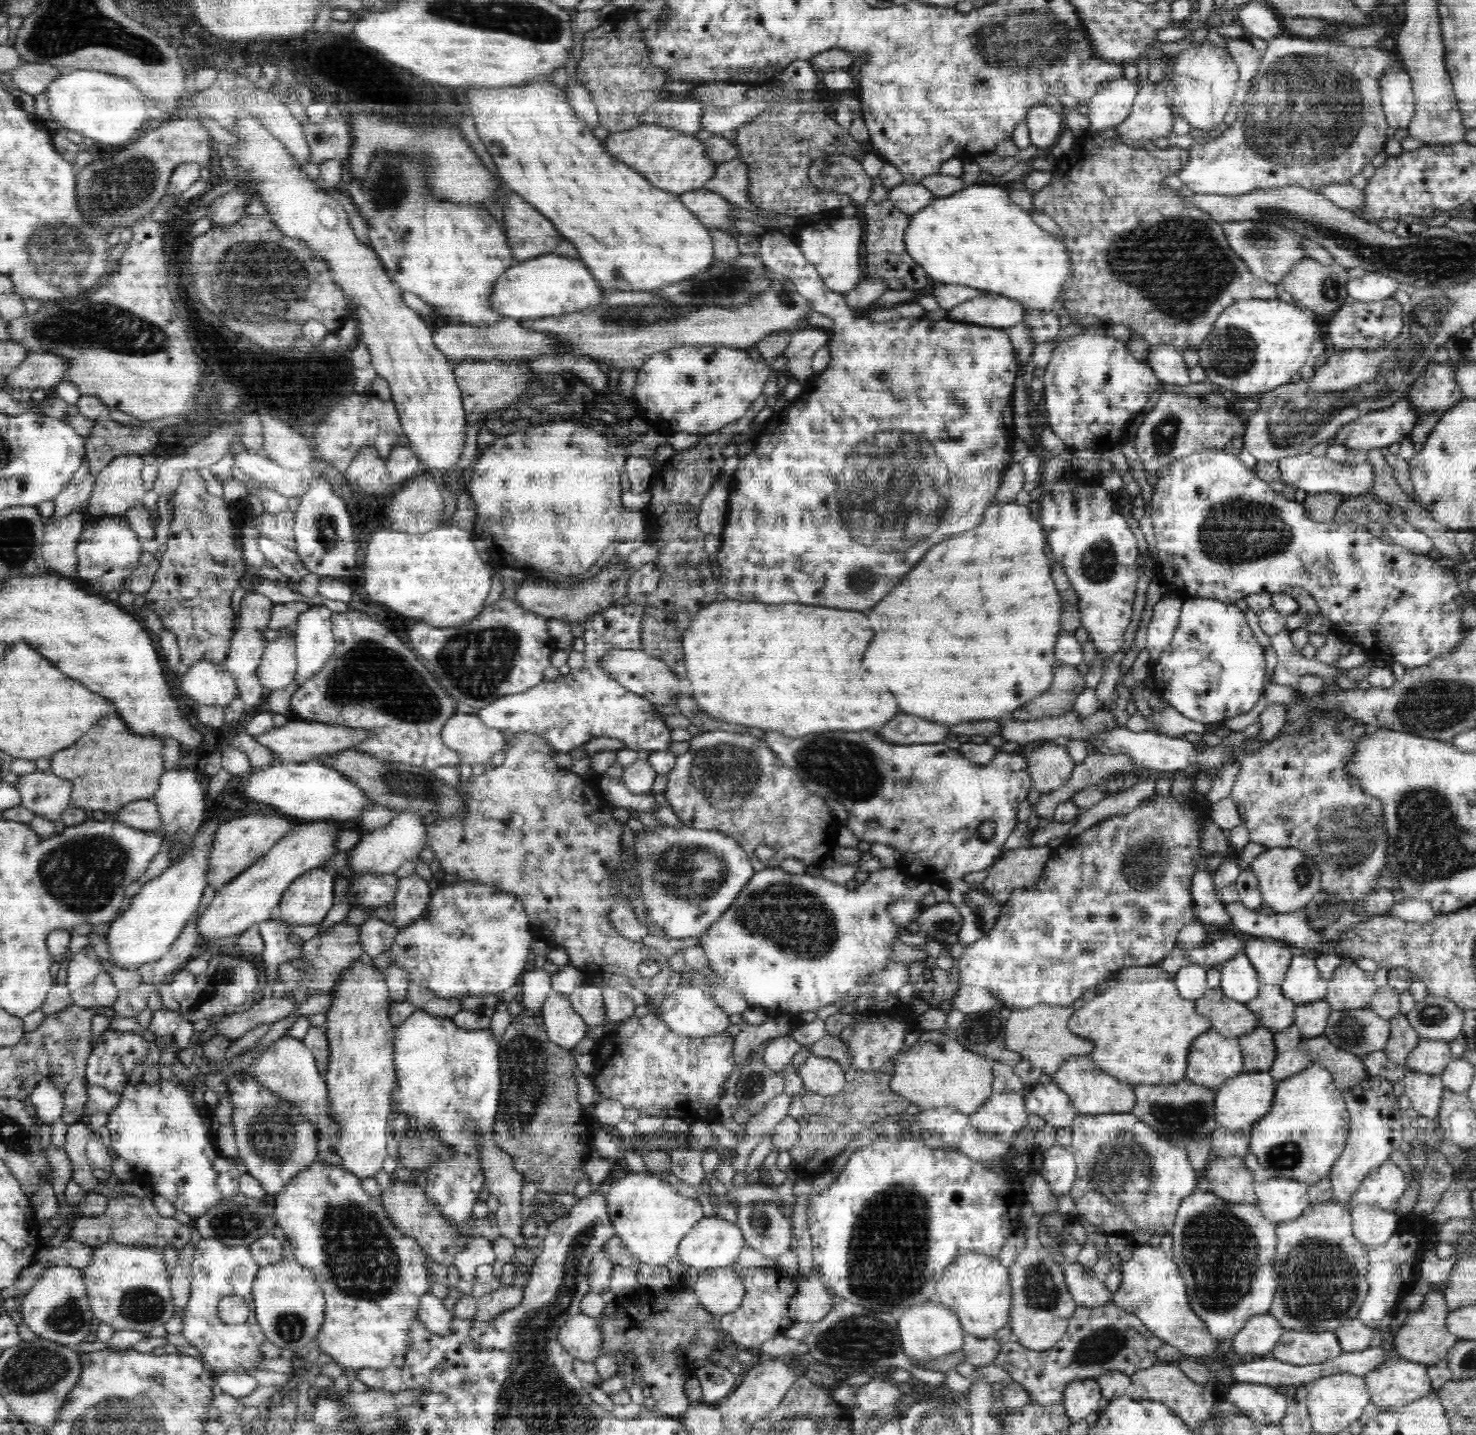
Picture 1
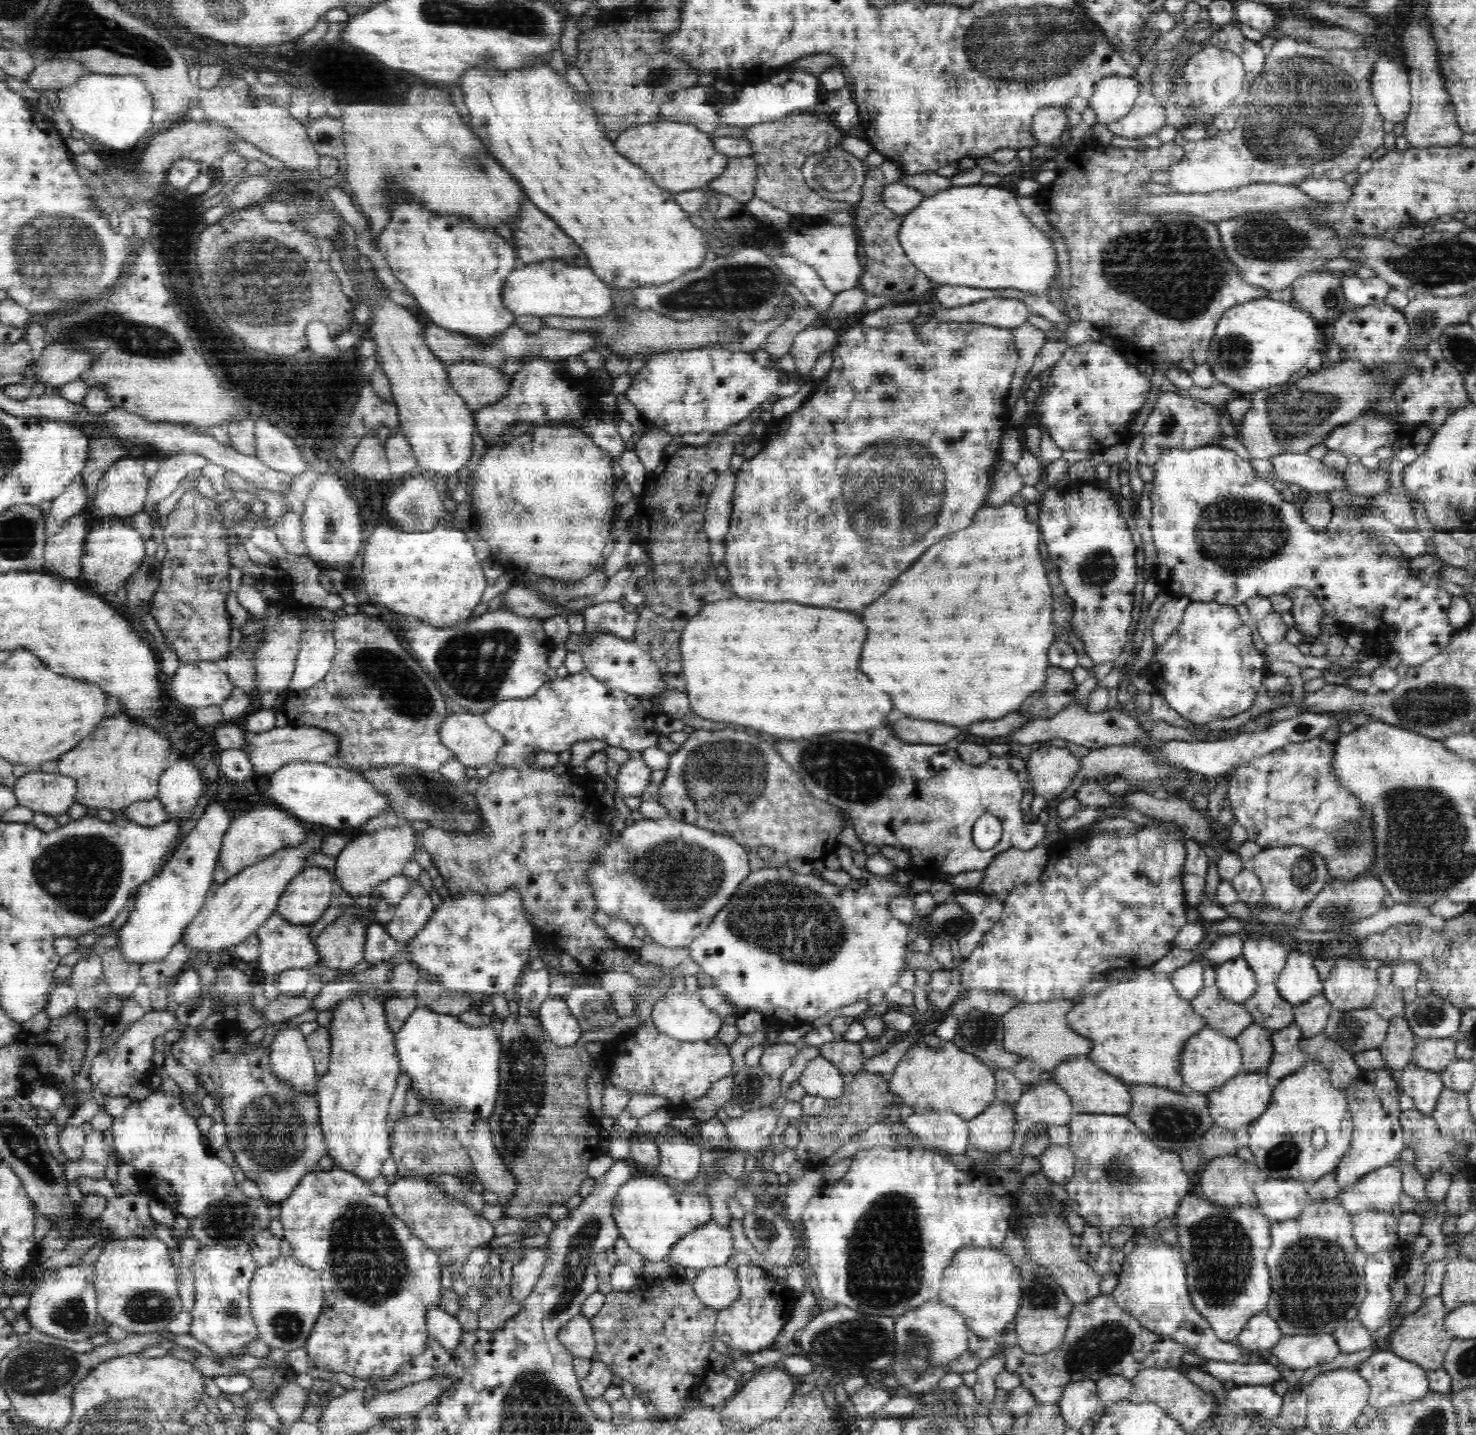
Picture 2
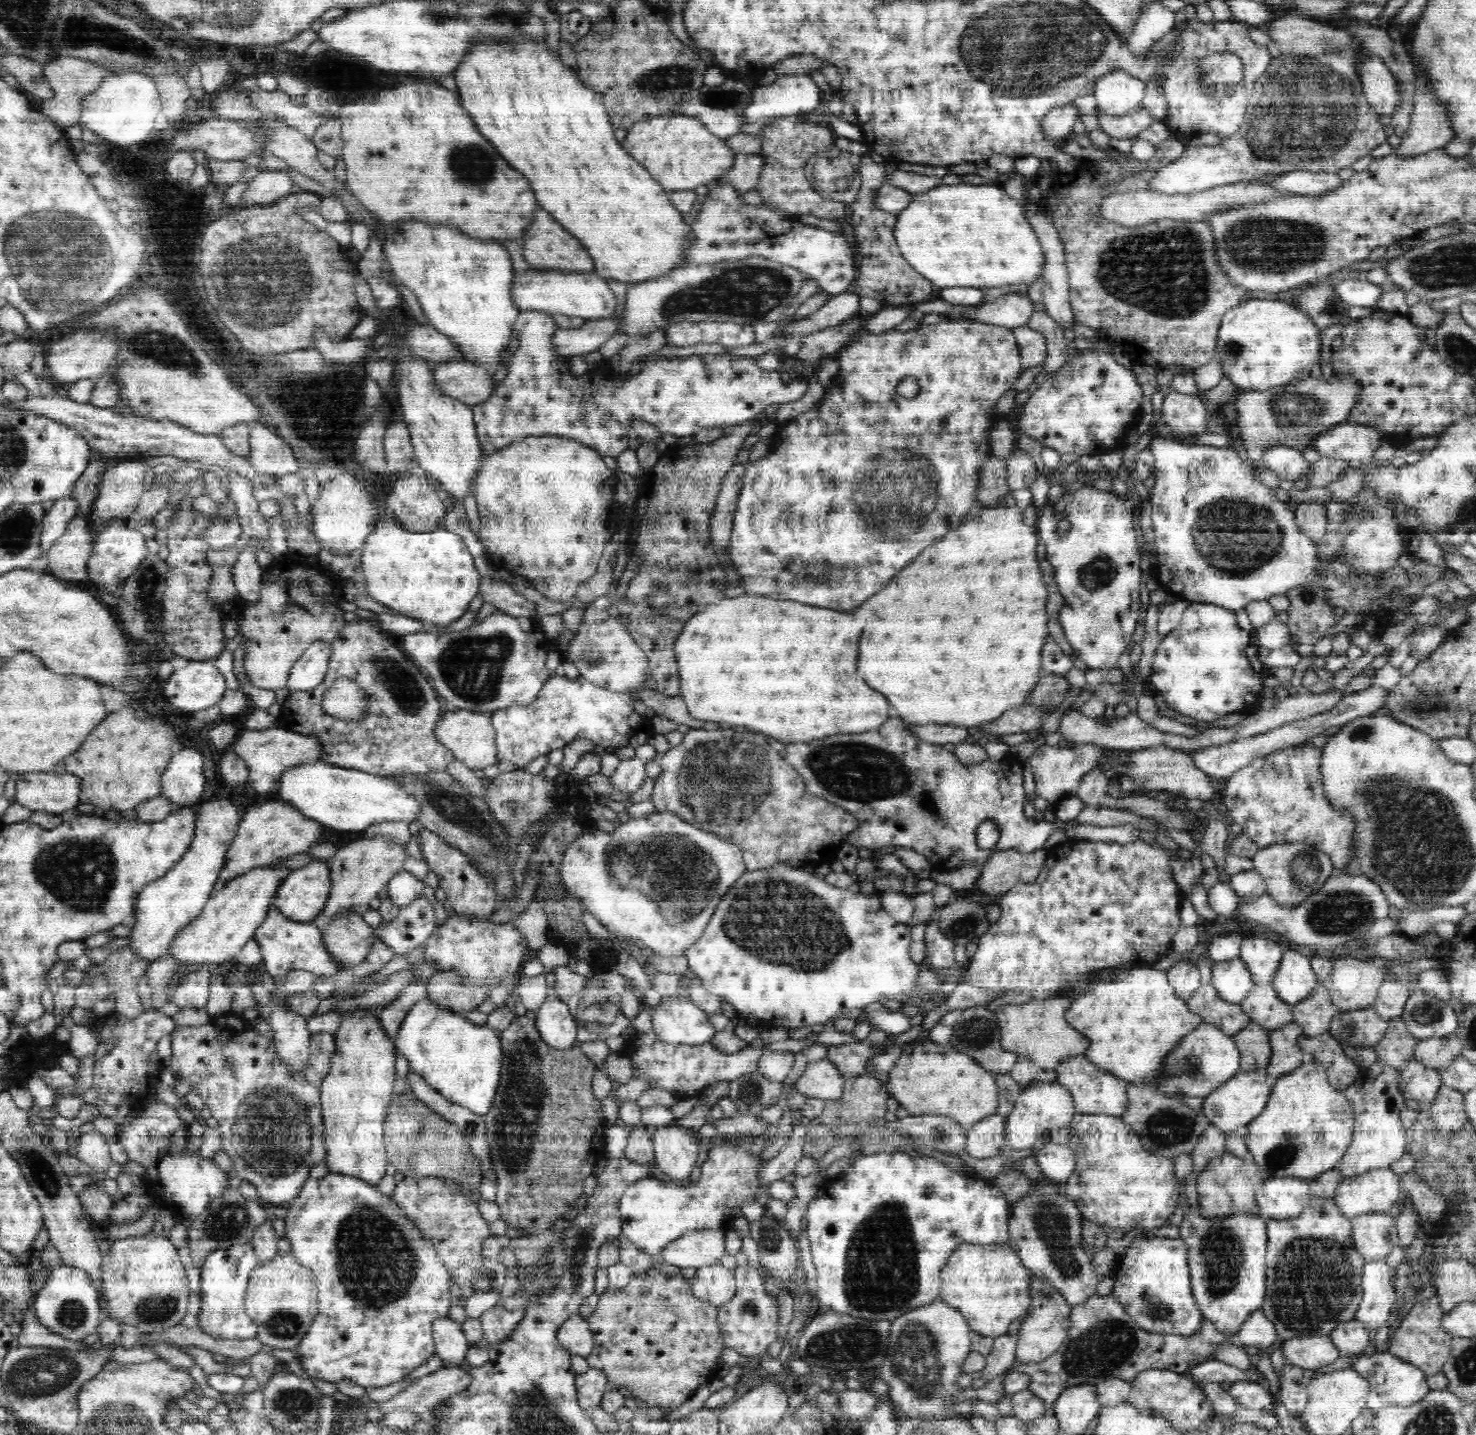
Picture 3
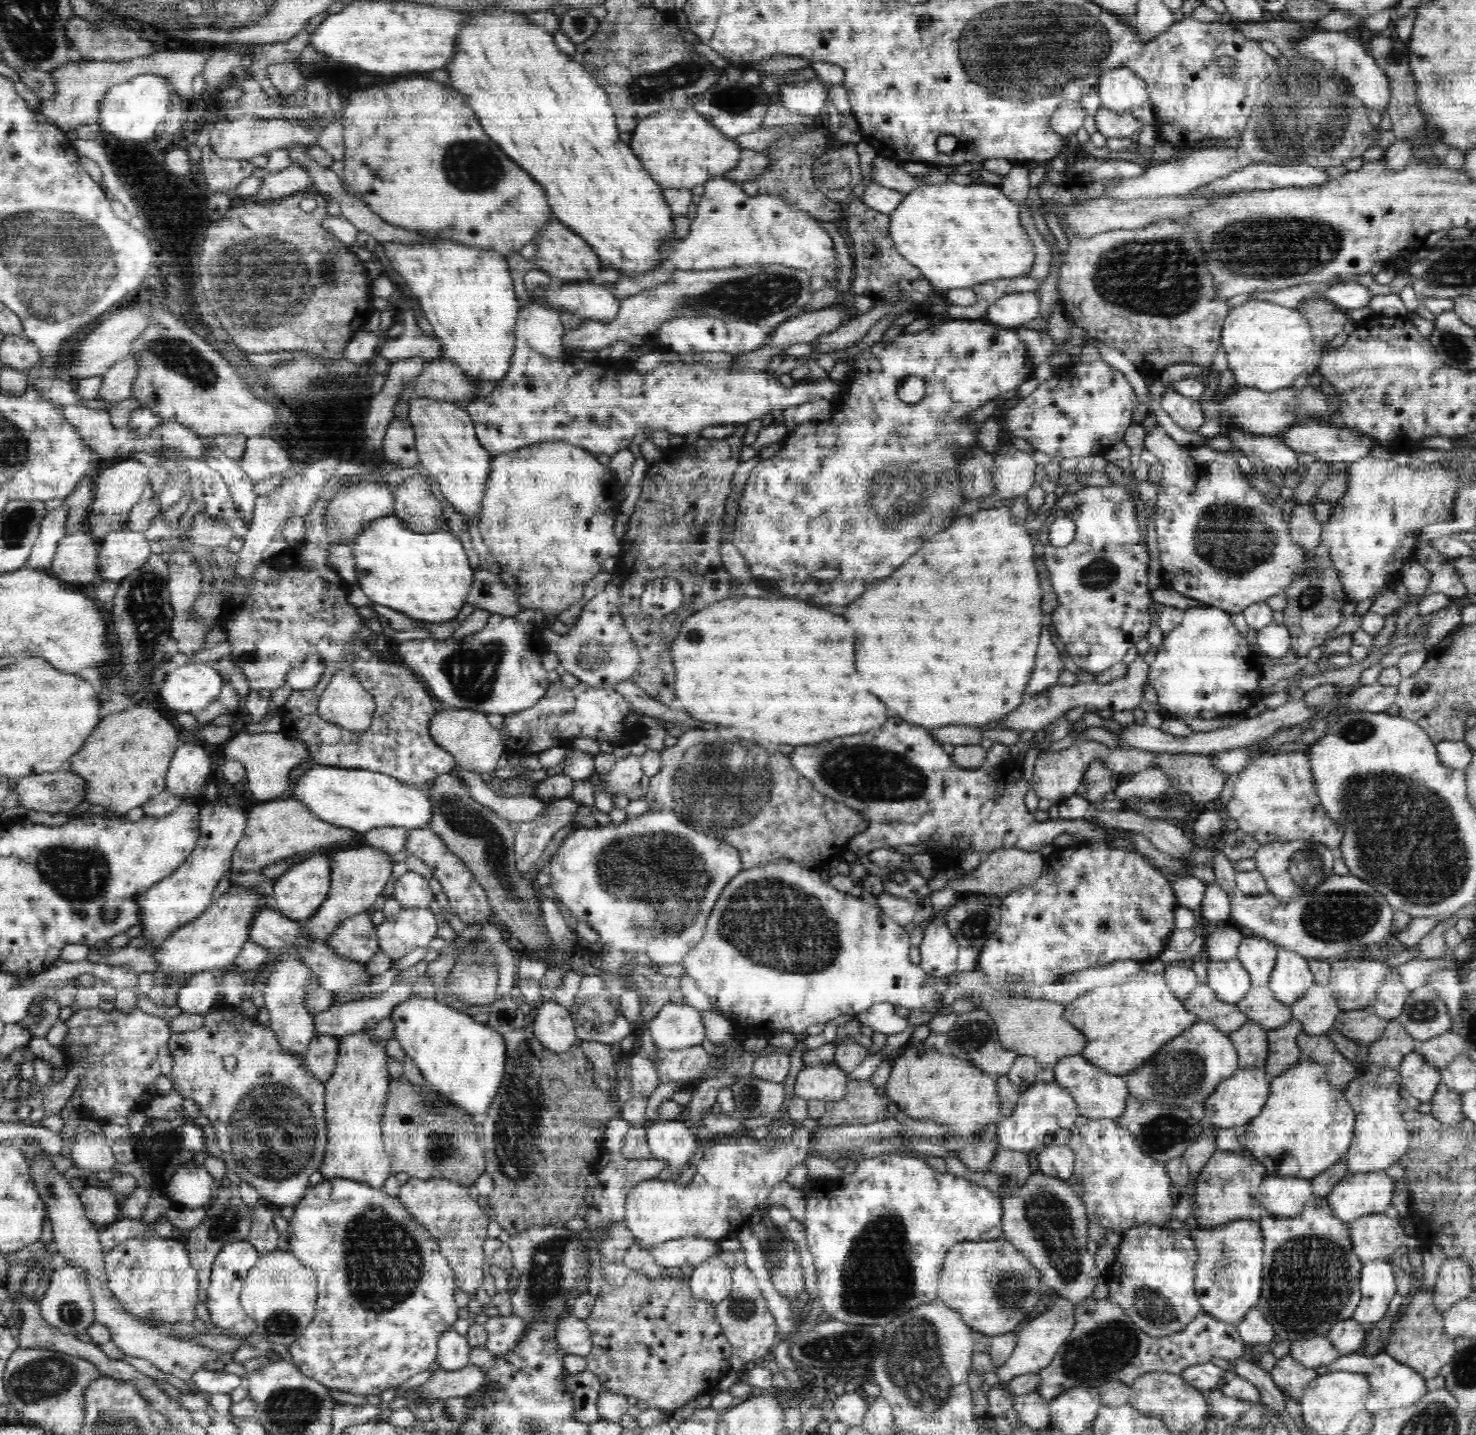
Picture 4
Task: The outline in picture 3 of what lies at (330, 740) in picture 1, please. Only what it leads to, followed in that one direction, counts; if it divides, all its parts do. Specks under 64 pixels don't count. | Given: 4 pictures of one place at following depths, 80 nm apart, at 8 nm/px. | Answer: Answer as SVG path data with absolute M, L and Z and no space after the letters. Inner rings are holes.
M271 726L264 730L246 729L238 734L233 751L248 765L250 786L264 798L272 799L272 794L276 794L278 784L280 784L280 774L288 768L300 764L316 763L322 760L321 742L315 736L298 734L293 730L288 730L282 726Z

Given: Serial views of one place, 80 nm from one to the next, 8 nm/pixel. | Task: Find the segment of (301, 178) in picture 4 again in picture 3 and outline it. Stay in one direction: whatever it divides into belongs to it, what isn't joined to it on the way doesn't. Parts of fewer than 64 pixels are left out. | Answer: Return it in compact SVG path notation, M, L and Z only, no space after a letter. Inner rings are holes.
M262 169L248 182L242 205L268 205L295 191L298 191L298 187L294 186L294 181L286 171Z

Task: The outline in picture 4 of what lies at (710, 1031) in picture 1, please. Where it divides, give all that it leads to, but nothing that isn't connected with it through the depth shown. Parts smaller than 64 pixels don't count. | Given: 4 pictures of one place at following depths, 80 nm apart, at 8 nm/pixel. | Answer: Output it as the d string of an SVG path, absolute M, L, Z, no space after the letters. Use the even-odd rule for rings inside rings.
M666 1004L651 1020L650 1036L658 1048L693 1047L706 1040L700 1009L688 1004Z

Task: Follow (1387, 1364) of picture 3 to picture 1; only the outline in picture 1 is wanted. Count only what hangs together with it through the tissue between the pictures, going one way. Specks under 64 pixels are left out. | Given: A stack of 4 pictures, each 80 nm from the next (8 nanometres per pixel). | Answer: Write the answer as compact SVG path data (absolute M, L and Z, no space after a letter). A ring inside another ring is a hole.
M1390 1357L1364 1375L1371 1402L1386 1408L1405 1405L1434 1392L1425 1364Z

